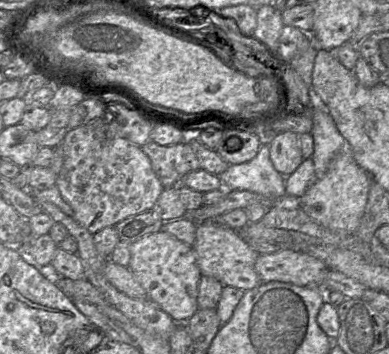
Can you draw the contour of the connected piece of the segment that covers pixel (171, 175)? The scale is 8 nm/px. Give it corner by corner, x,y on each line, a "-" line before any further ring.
149,140
142,146
152,168
164,188
182,184
182,177
201,169
200,162
189,141
163,146

